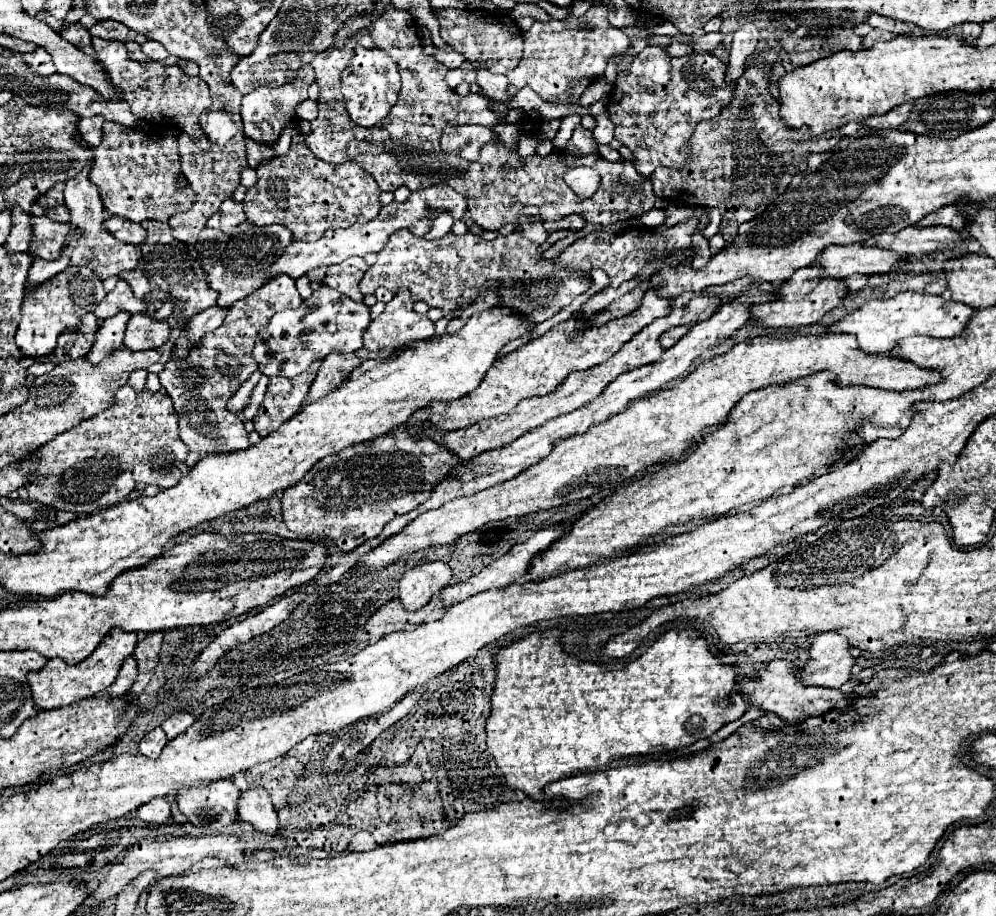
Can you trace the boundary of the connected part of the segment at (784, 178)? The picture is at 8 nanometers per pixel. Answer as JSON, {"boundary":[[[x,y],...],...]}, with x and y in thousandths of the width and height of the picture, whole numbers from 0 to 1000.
{"boundary":[[[751,73],[745,86],[741,86],[739,91],[737,108],[723,121],[721,128],[713,132],[705,132],[699,139],[697,147],[693,150],[693,176],[689,178],[689,182],[685,187],[679,187],[675,182],[661,182],[661,187],[653,193],[659,215],[677,217],[687,224],[709,224],[709,226],[721,226],[723,230],[727,228],[723,252],[727,261],[735,265],[741,254],[741,246],[762,235],[763,230],[759,229],[761,226],[765,226],[767,230],[767,226],[771,226],[781,213],[789,209],[795,193],[809,184],[813,167],[835,165],[845,152],[843,141],[837,141],[829,147],[813,147],[811,139],[803,139],[803,141],[789,139],[781,123],[783,123],[781,108],[777,108],[771,102],[771,95],[763,95],[761,91],[755,88],[753,73]]]}

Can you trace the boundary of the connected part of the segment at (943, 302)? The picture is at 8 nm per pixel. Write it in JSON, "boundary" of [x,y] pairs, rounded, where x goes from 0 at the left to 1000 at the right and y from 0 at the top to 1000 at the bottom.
{"boundary":[[[908,318],[900,324],[886,326],[886,329],[871,329],[863,337],[859,337],[849,348],[837,353],[831,361],[835,364],[855,364],[861,368],[861,377],[869,385],[894,385],[904,370],[918,368],[918,366],[932,366],[932,368],[960,368],[966,366],[966,361],[972,357],[974,348],[978,344],[978,337],[974,337],[968,331],[960,331],[954,326],[948,326],[944,322],[932,322],[932,320],[918,320]]]}

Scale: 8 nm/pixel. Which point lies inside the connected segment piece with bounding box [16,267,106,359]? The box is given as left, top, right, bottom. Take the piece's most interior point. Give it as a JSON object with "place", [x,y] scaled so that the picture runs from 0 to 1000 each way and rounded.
{"place":[57,333]}

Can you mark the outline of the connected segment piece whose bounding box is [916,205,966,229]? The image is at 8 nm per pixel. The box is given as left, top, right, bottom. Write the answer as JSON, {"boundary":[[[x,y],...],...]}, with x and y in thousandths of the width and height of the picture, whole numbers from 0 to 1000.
{"boundary":[[[946,226],[934,235],[930,235],[926,239],[926,243],[922,243],[920,248],[936,248],[936,246],[948,246],[948,248],[958,248],[958,250],[966,250],[970,246],[968,237],[962,235],[960,226]]]}

